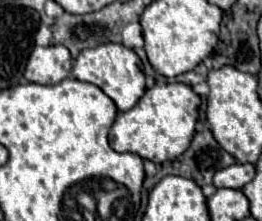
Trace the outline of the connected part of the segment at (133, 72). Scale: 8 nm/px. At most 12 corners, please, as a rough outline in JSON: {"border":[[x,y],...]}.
{"border":[[118,43],[82,51],[72,75],[118,111],[146,91],[140,57]]}

